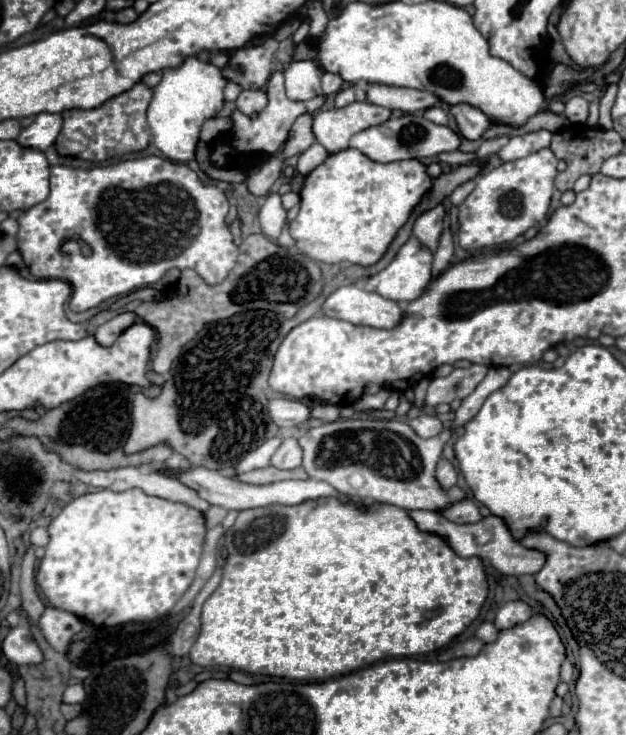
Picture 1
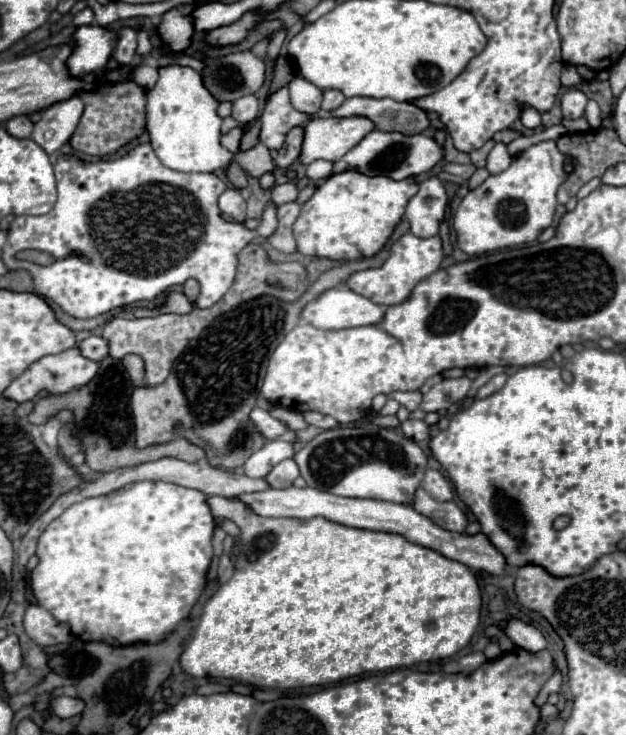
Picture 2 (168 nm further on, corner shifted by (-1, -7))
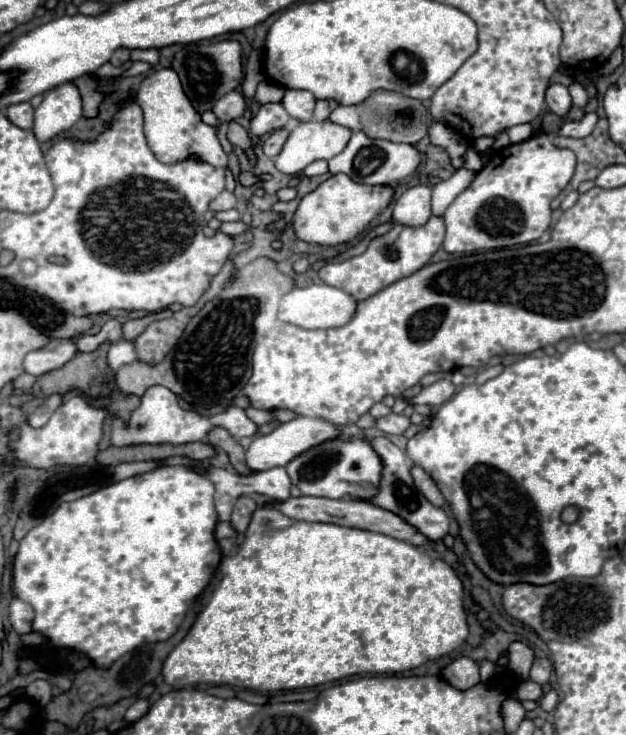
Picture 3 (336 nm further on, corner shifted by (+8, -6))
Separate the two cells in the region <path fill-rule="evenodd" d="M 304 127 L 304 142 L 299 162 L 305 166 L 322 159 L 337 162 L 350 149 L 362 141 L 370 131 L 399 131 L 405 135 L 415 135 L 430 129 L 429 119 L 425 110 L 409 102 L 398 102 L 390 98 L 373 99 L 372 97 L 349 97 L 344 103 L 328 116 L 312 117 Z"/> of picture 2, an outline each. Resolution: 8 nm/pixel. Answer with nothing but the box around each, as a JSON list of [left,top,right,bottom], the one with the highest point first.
[[330,97,430,135],[299,117,376,166]]

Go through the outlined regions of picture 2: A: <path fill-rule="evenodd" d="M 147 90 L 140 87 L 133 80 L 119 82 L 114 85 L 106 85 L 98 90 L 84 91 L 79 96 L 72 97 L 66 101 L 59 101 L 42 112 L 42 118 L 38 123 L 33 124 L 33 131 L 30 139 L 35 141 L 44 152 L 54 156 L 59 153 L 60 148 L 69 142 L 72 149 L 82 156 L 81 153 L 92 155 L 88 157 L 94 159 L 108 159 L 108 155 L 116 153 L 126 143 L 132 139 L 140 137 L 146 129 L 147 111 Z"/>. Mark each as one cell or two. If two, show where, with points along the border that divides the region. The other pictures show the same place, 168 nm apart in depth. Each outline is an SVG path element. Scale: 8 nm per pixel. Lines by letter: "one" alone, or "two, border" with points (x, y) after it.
A: two, border (79, 96), (83, 103), (83, 108), (69, 141)

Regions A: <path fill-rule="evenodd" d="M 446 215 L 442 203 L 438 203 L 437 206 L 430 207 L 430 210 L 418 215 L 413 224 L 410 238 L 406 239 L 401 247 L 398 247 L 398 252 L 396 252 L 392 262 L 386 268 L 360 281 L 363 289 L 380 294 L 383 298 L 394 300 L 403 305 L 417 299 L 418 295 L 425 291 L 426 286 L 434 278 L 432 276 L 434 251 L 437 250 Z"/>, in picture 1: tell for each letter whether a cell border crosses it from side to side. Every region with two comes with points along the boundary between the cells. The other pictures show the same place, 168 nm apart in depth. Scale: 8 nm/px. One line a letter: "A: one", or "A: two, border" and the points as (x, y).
A: two, border (411, 235), (414, 235), (433, 251)

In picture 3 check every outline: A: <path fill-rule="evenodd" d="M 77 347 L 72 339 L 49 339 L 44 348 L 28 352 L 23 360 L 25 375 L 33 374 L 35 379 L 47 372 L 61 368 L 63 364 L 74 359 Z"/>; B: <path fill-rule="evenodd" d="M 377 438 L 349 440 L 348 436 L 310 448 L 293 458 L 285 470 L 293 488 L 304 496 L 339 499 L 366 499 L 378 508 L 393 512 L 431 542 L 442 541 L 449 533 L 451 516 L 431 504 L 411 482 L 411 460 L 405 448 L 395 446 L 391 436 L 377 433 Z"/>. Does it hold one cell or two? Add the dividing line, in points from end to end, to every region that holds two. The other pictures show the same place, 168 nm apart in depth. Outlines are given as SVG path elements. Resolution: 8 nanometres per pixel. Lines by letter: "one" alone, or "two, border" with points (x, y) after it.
A: one
B: two, border (368, 438), (367, 441), (379, 458), (382, 468), (376, 494), (366, 499)

